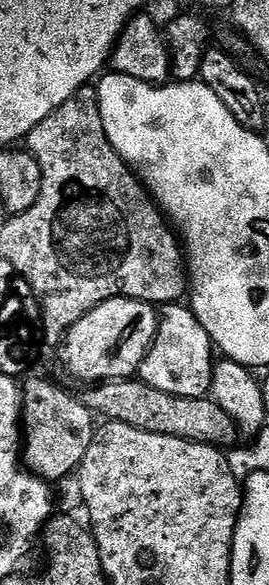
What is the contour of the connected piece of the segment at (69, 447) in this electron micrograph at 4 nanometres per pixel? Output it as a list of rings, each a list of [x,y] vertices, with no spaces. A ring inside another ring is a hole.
[[[27,376],[20,385],[24,406],[24,465],[35,477],[41,477],[47,483],[55,483],[54,481],[68,476],[69,473],[71,476],[82,464],[82,459],[96,432],[96,418],[83,407],[75,394],[73,397],[72,394],[57,389],[52,382],[34,376]]]

